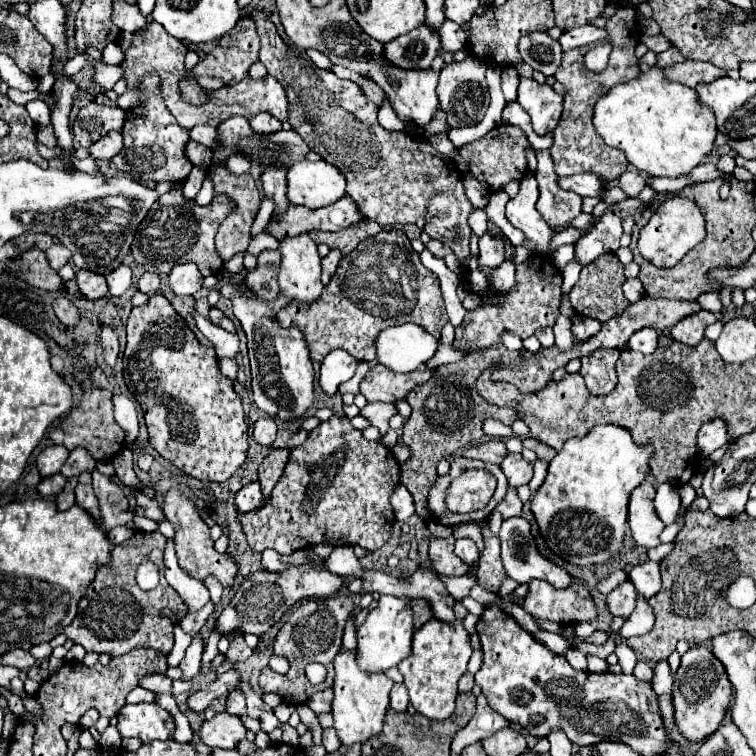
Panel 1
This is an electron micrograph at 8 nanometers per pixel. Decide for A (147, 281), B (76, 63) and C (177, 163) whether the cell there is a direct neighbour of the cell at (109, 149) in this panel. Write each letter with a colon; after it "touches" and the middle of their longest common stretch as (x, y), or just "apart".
A: apart
B: apart
C: touches (121, 149)

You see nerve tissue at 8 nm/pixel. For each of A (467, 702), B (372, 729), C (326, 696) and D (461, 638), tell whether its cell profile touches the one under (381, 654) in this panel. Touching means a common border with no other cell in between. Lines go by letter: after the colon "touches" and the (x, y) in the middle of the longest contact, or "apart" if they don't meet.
A: apart
B: touches (364, 670)
C: apart
D: touches (410, 650)

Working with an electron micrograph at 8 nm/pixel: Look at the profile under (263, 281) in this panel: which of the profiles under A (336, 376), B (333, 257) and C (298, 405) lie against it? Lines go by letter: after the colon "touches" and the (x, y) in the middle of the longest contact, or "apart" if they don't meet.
A: apart
B: apart
C: touches (260, 300)

